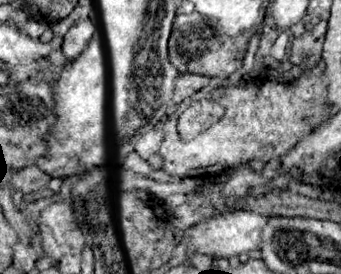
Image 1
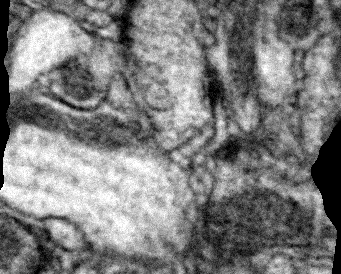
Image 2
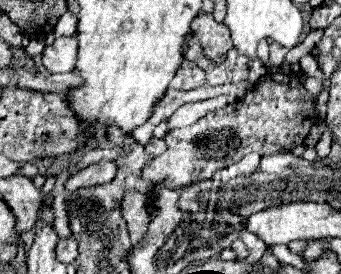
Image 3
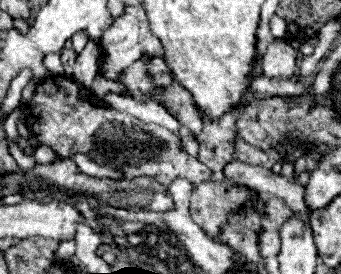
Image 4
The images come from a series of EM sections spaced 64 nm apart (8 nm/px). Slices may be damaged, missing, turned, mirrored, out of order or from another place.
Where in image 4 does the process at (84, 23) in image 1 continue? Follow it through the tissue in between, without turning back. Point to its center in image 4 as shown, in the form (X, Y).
(279, 61)

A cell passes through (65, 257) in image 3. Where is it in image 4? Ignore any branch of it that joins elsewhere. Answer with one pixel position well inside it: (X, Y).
(269, 241)

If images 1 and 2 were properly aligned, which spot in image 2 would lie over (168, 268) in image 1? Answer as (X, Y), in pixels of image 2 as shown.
(299, 149)

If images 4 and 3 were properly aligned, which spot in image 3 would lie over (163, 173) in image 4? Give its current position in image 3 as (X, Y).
(177, 173)

